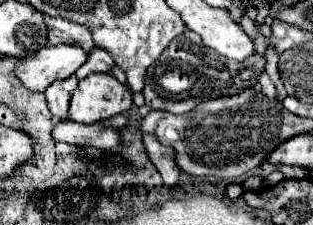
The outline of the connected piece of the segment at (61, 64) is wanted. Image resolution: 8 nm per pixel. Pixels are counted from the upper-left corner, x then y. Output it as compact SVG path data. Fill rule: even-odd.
M47 45L33 57L21 59L17 77L31 91L45 91L55 79L67 79L85 61L89 53L77 45Z

